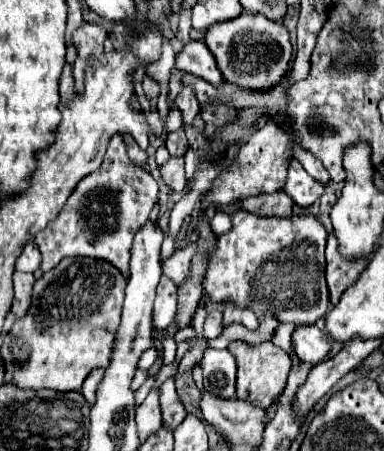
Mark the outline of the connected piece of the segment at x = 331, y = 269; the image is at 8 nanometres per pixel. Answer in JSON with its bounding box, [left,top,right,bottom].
[326,235,368,307]

